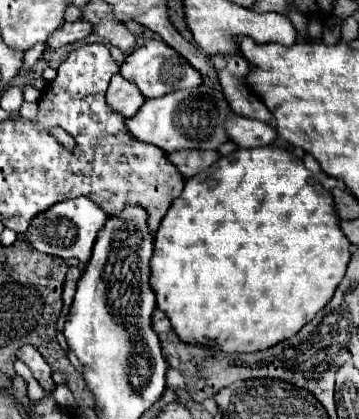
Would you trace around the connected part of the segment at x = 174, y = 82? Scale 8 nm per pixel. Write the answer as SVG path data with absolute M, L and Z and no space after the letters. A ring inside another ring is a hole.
M147 40L143 46L135 48L127 60L121 64L121 76L129 82L133 82L143 96L147 98L159 98L167 92L181 90L181 88L197 88L203 84L203 76L199 70L195 70L185 58L181 58L171 46L167 46L163 40Z

